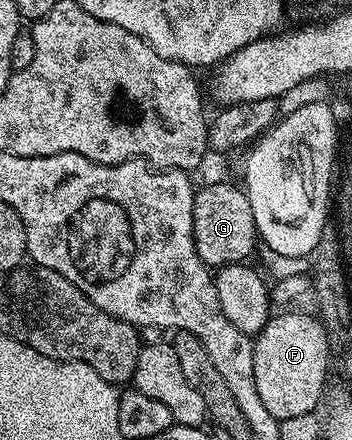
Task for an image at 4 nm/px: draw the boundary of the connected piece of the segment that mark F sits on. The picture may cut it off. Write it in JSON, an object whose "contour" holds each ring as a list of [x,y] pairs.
{"contour":[[[302,312],[271,315],[254,340],[256,394],[260,394],[264,410],[279,421],[315,411],[326,388],[322,375],[326,372],[328,341],[321,323],[313,315],[310,316]]]}

